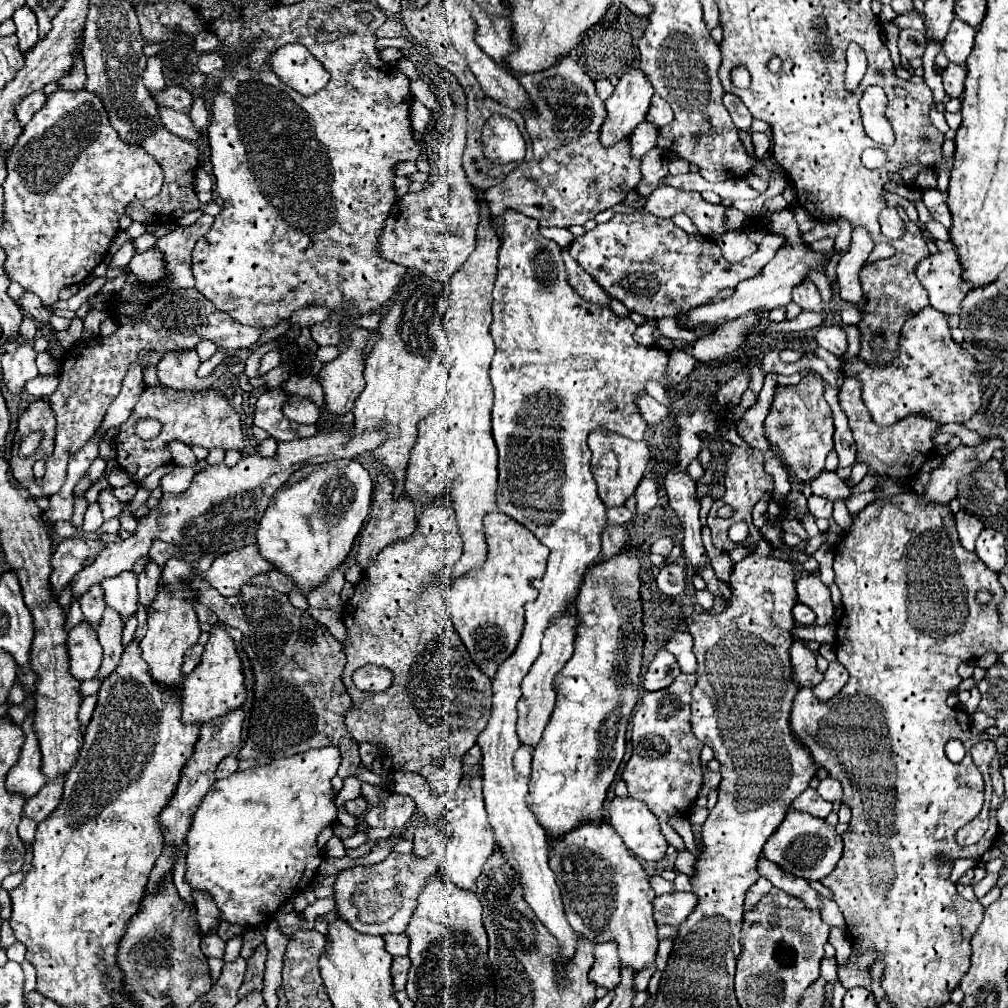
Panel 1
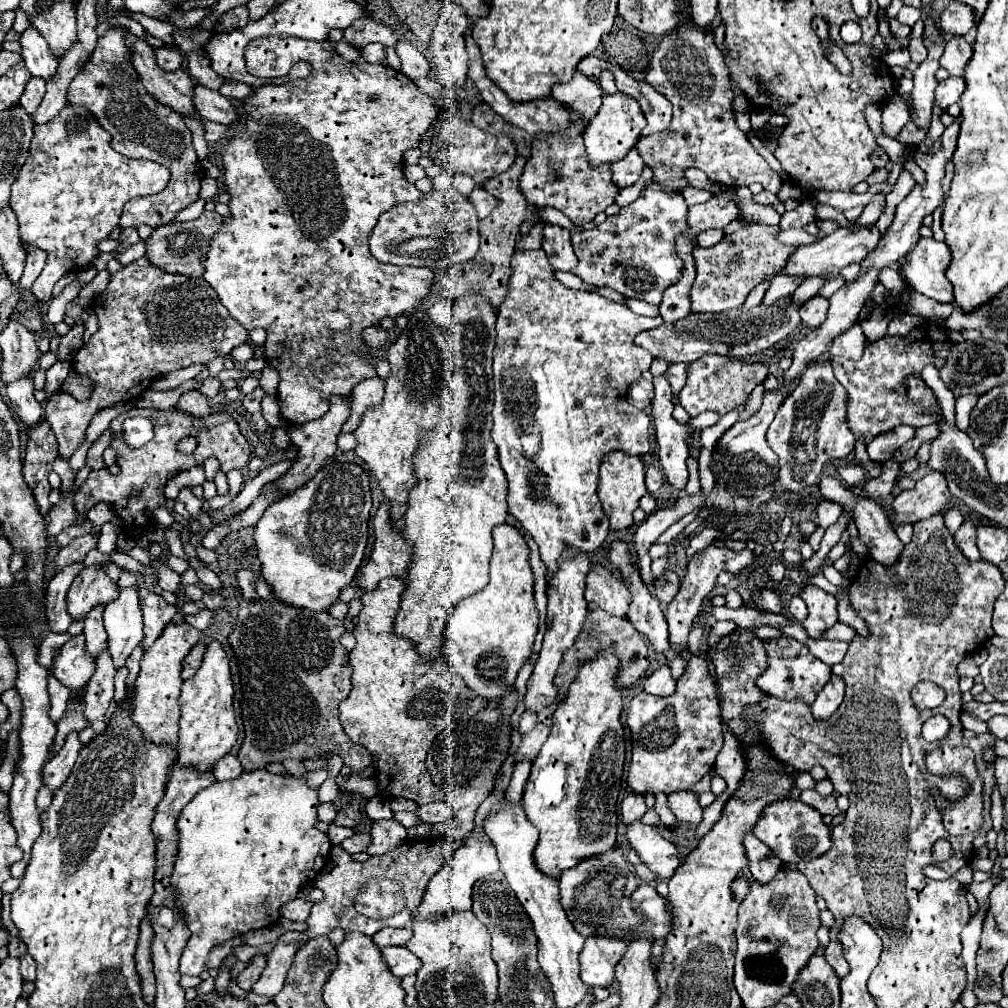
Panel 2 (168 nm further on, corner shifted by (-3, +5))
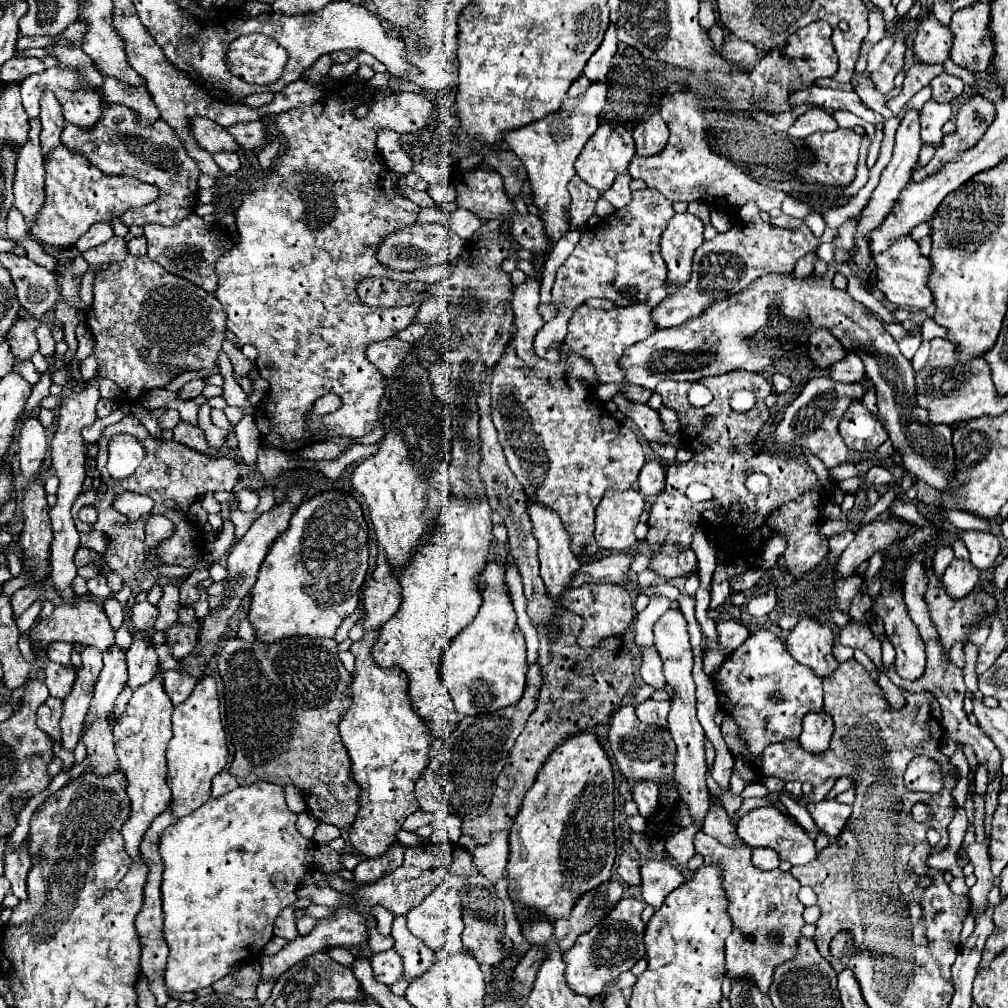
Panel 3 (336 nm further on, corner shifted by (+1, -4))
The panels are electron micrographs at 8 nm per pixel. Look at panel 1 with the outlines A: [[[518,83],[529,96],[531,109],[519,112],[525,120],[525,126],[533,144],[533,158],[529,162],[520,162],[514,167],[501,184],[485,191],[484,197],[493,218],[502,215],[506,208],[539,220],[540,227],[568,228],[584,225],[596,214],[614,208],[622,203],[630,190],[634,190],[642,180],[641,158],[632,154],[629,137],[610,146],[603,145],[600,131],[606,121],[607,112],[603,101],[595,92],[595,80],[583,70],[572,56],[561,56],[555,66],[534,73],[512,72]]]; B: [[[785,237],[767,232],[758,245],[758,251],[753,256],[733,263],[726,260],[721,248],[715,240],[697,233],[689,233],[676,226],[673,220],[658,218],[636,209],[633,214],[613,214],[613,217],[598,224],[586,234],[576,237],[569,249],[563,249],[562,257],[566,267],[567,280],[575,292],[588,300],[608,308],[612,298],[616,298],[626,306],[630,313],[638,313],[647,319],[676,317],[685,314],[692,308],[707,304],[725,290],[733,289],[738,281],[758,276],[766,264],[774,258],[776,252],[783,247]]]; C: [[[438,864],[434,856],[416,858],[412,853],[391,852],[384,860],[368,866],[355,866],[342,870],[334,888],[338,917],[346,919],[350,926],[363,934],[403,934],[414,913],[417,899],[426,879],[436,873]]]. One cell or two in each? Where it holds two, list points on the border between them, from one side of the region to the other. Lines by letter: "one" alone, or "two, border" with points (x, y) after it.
A: one
B: two, border (569, 249), (569, 255), (612, 297)
C: one

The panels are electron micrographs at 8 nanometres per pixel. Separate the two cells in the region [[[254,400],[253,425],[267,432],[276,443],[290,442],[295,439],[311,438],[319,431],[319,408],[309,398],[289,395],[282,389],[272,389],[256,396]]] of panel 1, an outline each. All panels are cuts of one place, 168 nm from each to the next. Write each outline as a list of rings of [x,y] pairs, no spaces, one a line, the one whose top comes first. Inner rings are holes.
[[[268,390],[256,397],[253,425],[267,432],[276,443],[311,438],[318,434],[318,424],[294,422],[284,415],[283,407],[289,398],[284,390]]]
[[[289,395],[283,411],[287,418],[302,424],[317,424],[320,415],[319,408],[309,398],[297,395]]]

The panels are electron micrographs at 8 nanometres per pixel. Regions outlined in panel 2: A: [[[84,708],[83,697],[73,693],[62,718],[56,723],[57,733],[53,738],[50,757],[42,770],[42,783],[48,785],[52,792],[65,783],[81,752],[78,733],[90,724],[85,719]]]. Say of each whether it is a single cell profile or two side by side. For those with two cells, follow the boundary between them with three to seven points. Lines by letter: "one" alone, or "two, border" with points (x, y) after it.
A: two, border (77, 733), (71, 730), (64, 737), (64, 743), (58, 753), (49, 760)

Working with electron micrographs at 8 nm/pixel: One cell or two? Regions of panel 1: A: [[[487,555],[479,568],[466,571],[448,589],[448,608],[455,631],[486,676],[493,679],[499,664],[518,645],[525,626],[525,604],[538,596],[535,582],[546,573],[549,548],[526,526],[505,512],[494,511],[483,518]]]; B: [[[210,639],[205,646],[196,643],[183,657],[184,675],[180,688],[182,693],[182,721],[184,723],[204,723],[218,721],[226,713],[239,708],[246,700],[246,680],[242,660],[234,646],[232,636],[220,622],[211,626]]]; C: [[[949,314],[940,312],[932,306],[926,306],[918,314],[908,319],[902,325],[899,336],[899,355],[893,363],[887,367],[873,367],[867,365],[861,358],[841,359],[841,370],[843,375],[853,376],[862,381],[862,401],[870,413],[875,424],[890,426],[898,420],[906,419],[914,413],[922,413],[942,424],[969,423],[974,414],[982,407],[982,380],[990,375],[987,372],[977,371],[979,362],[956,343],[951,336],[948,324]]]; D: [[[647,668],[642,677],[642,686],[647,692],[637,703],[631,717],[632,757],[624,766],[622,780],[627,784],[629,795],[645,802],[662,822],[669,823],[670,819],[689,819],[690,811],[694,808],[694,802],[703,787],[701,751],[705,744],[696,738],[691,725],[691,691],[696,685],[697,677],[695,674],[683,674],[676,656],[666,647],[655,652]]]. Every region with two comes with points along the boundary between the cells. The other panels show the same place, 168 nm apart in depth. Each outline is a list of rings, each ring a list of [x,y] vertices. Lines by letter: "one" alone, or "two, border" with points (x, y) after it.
A: one
B: two, border (204, 646), (201, 660), (184, 676)
C: one
D: two, border (681, 673), (666, 687), (647, 691)

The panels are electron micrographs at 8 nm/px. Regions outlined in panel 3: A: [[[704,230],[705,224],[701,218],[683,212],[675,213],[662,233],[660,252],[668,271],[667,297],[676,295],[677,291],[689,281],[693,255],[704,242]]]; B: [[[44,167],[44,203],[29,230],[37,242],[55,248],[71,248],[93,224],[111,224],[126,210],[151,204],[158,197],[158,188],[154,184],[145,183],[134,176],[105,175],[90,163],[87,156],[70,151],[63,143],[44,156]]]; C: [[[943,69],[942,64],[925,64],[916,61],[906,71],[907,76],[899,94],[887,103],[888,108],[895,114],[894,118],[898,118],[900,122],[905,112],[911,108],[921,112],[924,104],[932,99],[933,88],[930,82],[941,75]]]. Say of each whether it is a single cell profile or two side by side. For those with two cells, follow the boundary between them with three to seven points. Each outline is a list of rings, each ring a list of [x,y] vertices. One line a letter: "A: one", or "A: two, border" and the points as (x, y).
A: one
B: one
C: two, border (929, 84), (924, 85), (904, 104), (897, 117)

